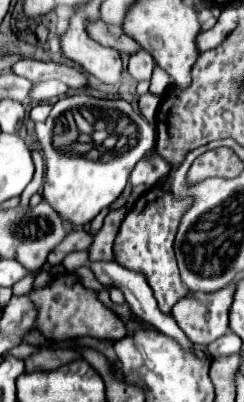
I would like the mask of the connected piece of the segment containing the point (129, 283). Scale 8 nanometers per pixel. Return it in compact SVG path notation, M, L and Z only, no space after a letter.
M92 262L90 270L96 274L98 282L102 282L104 286L114 286L114 288L122 290L126 302L130 304L132 312L138 318L156 326L162 334L176 338L184 350L194 352L194 344L184 336L184 332L180 332L180 328L176 328L174 318L164 316L158 310L152 288L148 284L146 276L142 276L142 272L132 272L124 266L120 266L118 262Z

